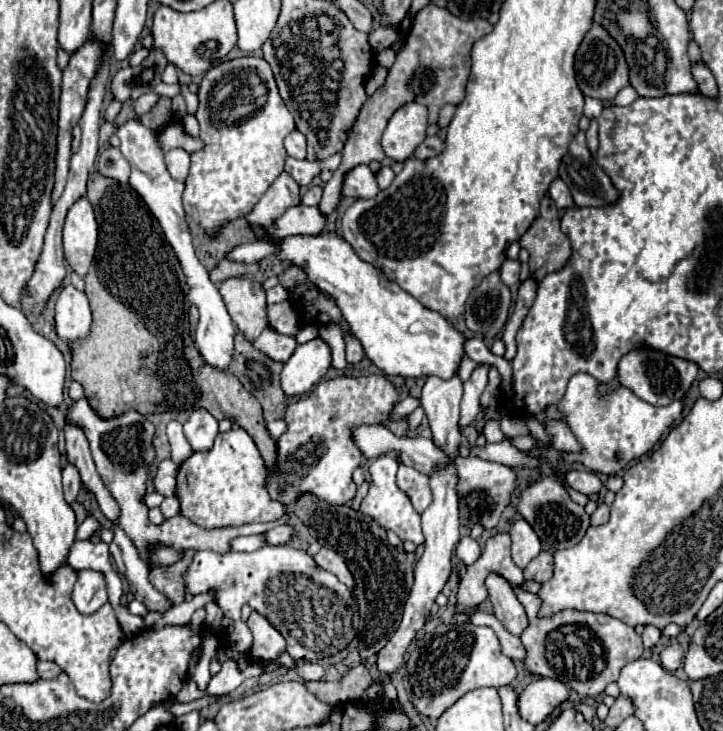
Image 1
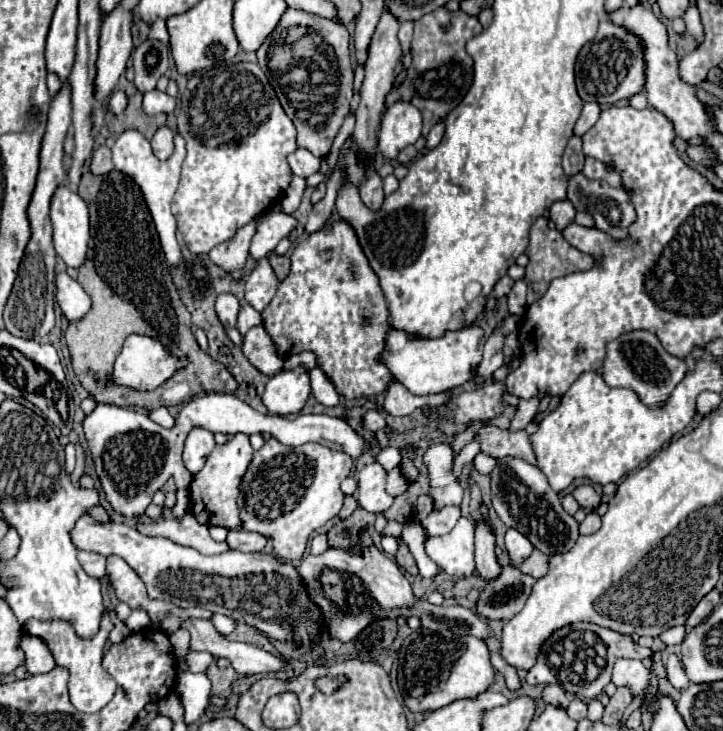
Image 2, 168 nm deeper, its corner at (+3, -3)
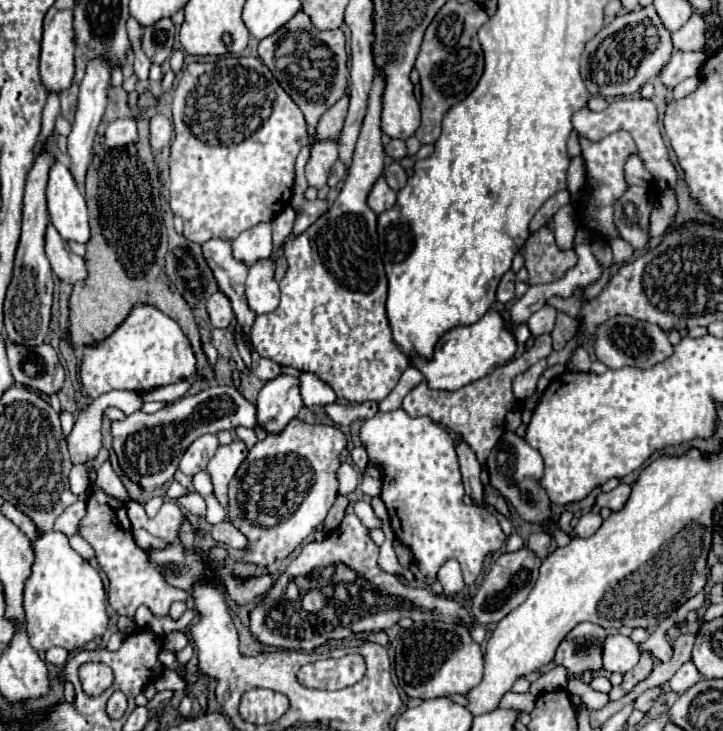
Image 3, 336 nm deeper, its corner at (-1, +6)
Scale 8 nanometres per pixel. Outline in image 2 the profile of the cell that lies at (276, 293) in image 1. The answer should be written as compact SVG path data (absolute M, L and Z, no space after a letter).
M263 257L263 259L257 263L257 267L255 267L255 271L251 273L251 277L247 279L245 299L247 299L255 309L263 311L263 309L269 305L269 301L273 299L273 295L277 293L277 285L279 285L279 281L277 281L277 277L275 277L275 273L273 273L267 257Z

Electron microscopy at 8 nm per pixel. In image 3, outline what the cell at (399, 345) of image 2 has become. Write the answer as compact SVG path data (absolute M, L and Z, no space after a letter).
M489 310L479 322L469 326L457 326L443 334L443 338L435 346L433 360L419 358L413 364L425 376L429 386L433 386L435 390L459 390L483 378L485 374L491 374L495 368L511 362L515 352L517 340L513 330L505 326L505 320L497 310Z

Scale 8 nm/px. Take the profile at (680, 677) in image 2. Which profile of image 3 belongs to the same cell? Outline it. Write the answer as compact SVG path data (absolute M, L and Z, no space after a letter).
M685 662L677 672L675 676L669 680L669 686L673 692L677 694L683 694L685 690L689 690L693 684L697 684L699 680L703 680L703 676L699 674L699 670L693 666L693 662Z

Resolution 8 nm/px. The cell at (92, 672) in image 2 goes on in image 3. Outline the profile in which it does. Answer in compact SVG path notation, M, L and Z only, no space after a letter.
M85 664L79 670L79 678L85 694L97 696L113 684L113 672L105 664Z

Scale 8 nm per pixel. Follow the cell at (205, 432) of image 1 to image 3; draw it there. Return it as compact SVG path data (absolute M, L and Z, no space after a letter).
M205 434L205 436L197 438L191 444L191 448L187 448L187 452L183 454L183 458L179 462L179 470L189 476L205 470L207 462L213 458L217 446L219 446L219 442L217 442L217 436L213 436L213 434Z

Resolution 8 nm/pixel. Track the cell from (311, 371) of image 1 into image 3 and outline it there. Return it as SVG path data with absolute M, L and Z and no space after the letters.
M281 374L273 382L267 382L259 392L257 424L267 434L281 434L301 408L303 400L299 394L299 380Z

